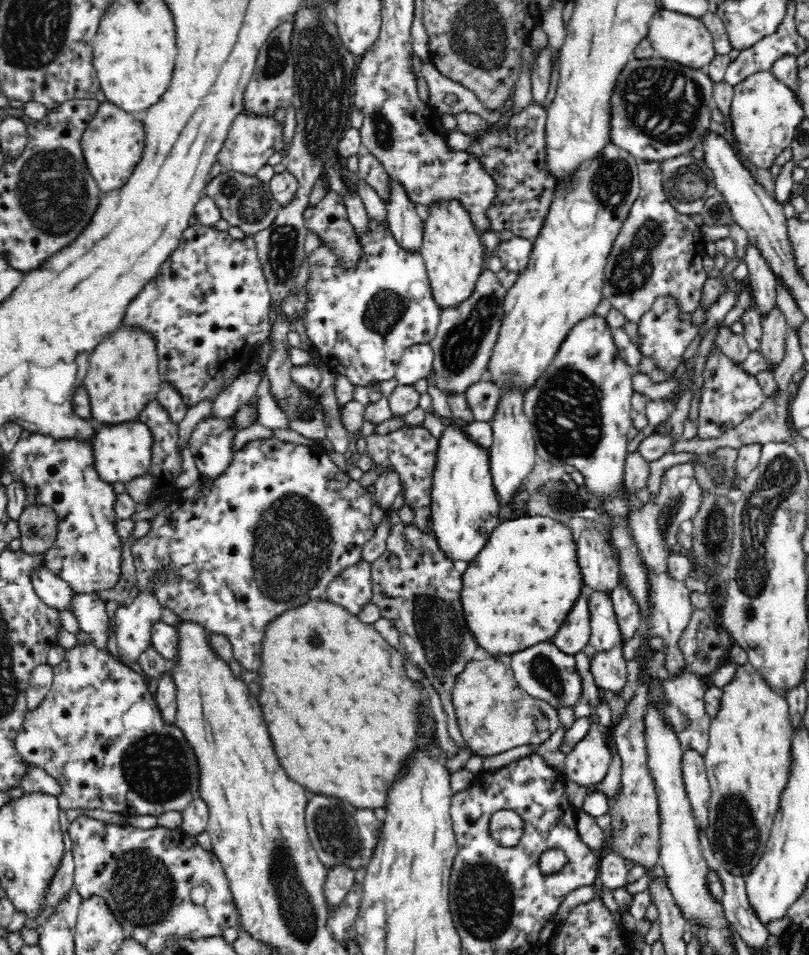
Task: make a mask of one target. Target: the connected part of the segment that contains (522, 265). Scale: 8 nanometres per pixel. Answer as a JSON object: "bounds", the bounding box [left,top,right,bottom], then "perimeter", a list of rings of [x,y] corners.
{"bounds":[494,236,534,273],"perimeter":[[[513,236],[510,240],[501,241],[495,248],[494,255],[500,258],[504,269],[520,273],[530,264],[532,248],[534,239]]]}

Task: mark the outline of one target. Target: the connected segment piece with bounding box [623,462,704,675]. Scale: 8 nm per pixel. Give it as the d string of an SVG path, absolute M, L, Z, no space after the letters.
M678 463L668 467L660 477L660 490L654 498L648 500L644 506L628 507L628 529L633 545L636 546L640 563L645 570L647 580L647 609L643 612L640 628L634 632L629 642L623 645L623 657L628 661L638 655L642 642L653 637L662 638L666 652L666 665L670 675L686 667L683 654L679 649L679 640L693 620L695 606L691 601L691 594L684 581L680 581L668 573L669 559L678 544L678 532L687 529L690 520L698 513L704 492L694 477L692 463Z

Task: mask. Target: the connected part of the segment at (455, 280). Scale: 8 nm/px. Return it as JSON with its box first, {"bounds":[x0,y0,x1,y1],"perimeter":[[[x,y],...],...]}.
{"bounds":[422,201,487,310],"perimeter":[[[458,201],[440,202],[428,209],[428,218],[424,222],[424,240],[422,250],[429,286],[436,304],[441,310],[458,308],[476,291],[476,282],[484,270],[484,258],[487,251],[480,238],[480,232],[474,228],[467,210]]]}

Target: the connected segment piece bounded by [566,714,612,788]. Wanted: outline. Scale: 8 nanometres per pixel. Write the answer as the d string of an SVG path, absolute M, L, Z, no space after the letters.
M596 716L587 717L589 729L586 736L566 756L567 778L580 786L592 788L601 782L611 766L611 751L603 738Z

